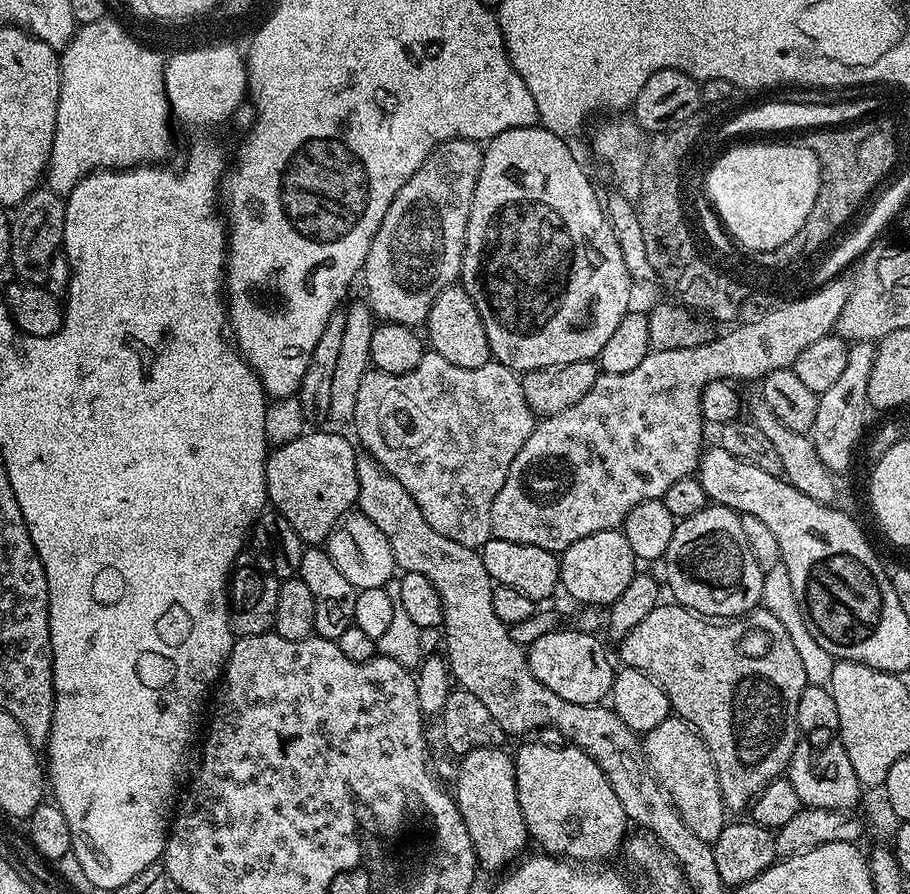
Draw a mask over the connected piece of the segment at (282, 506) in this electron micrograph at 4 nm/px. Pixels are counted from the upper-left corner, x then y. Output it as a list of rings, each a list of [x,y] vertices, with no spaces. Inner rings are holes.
[[[305,431],[294,442],[273,447],[264,463],[268,504],[298,530],[305,545],[320,546],[337,524],[357,507],[357,449],[353,441],[336,432]],[[352,444],[353,448],[352,449]]]

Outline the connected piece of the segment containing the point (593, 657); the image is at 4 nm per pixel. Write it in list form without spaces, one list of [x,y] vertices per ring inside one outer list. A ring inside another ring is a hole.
[[[553,630],[542,634],[533,644],[527,645],[526,659],[528,668],[558,698],[566,698],[566,702],[579,704],[600,704],[611,693],[614,667],[608,652],[604,649],[605,641],[599,635],[590,632],[560,632]]]

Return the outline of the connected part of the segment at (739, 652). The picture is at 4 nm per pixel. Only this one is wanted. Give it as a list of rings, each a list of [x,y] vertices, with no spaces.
[[[661,602],[656,605],[654,610],[650,610],[650,614],[646,614],[646,618],[642,618],[642,622],[638,622],[638,626],[634,626],[634,630],[630,630],[630,634],[626,634],[626,638],[618,641],[618,648],[620,648],[621,660],[619,663],[625,668],[638,670],[642,674],[646,674],[646,678],[658,682],[658,686],[662,686],[666,698],[672,703],[672,712],[700,733],[704,744],[714,758],[714,766],[718,774],[718,786],[722,790],[725,809],[747,809],[767,784],[781,779],[787,773],[788,763],[798,743],[796,726],[798,698],[804,687],[807,686],[808,679],[806,678],[806,670],[802,670],[802,658],[798,658],[798,650],[794,650],[794,642],[790,642],[790,634],[786,634],[786,626],[782,626],[782,622],[778,622],[778,618],[774,618],[774,614],[770,614],[767,608],[758,606],[754,611],[747,612],[744,616],[728,618],[721,622],[716,618],[700,616],[675,602]]]

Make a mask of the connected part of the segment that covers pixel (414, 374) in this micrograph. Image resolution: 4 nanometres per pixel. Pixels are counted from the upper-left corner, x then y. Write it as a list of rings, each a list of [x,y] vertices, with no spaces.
[[[428,350],[425,351],[422,362],[418,362],[418,366],[414,366],[414,370],[410,370],[406,374],[386,374],[375,370],[367,372],[358,386],[358,402],[352,420],[354,425],[356,424],[357,437],[355,436],[355,439],[358,444],[358,439],[360,439],[359,447],[367,455],[373,456],[390,476],[398,482],[402,482],[402,486],[406,488],[406,494],[410,494],[410,498],[414,498],[414,502],[418,502],[418,510],[422,510],[422,518],[426,518],[426,522],[430,522],[430,526],[434,526],[434,530],[438,530],[438,534],[467,548],[479,550],[485,542],[493,539],[492,507],[494,498],[498,494],[498,490],[502,490],[507,471],[510,470],[510,464],[518,454],[518,450],[522,450],[522,446],[526,446],[526,438],[530,438],[533,428],[538,423],[537,417],[532,416],[535,416],[533,409],[528,407],[526,398],[522,394],[520,376],[511,368],[490,362],[486,366],[466,370],[462,366],[454,366],[454,362],[446,362],[446,358],[442,358],[442,354]]]

